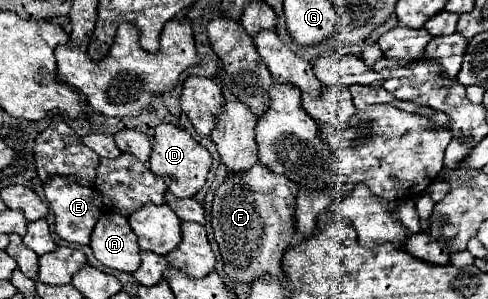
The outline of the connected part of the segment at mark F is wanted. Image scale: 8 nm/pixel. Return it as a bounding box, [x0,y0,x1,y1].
[212,162,298,282]

